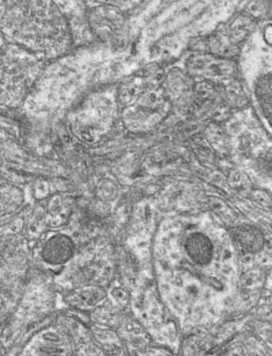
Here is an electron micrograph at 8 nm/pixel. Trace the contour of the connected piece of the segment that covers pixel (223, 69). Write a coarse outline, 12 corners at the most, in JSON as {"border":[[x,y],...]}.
{"border":[[192,52],[187,72],[216,87],[238,78],[236,59]]}

